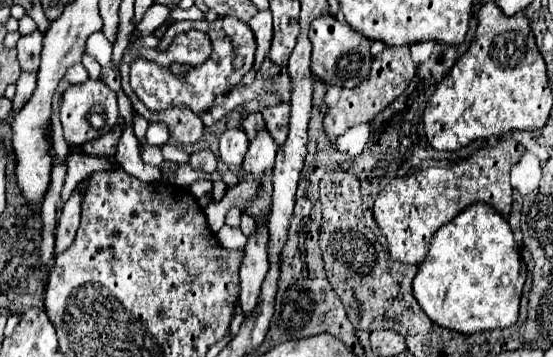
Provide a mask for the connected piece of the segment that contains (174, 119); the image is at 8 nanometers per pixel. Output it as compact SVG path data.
M126 64L120 66L120 76L122 76L122 90L132 100L132 106L140 116L148 118L150 122L164 122L170 130L170 136L178 144L196 144L202 138L204 124L190 108L176 106L176 108L168 108L162 112L150 112L144 106L144 102L136 96L136 92L130 88L130 68L126 68Z

